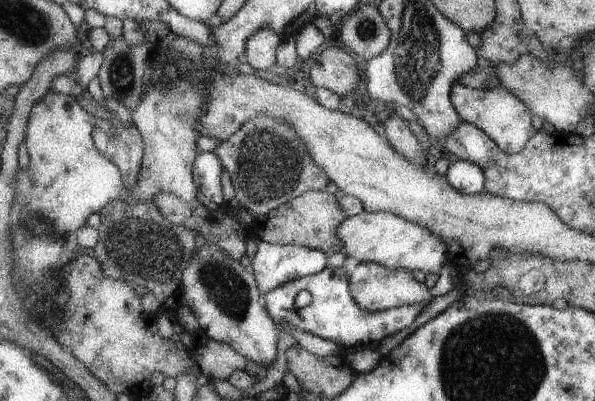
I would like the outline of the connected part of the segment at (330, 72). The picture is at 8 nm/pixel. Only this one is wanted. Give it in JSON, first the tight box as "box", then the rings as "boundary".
{"box":[310,47,360,98],"boundary":[[[331,47],[324,49],[310,63],[310,88],[322,87],[344,98],[356,90],[360,82],[360,70],[352,54],[344,49]]]}

